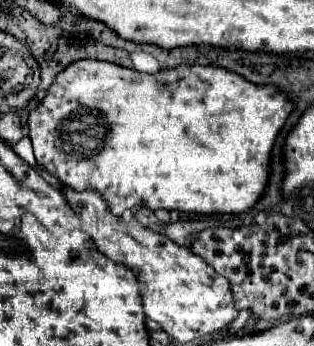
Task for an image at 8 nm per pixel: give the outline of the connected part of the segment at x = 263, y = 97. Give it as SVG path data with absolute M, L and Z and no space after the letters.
M82 60L72 62L58 78L54 78L46 98L30 112L30 140L34 146L34 156L40 166L44 166L52 176L56 176L64 186L72 190L96 190L104 198L108 210L114 216L122 216L124 210L132 208L140 200L146 202L150 210L178 210L178 212L200 212L200 214L240 214L252 210L266 194L270 180L272 148L278 132L282 130L286 118L292 114L294 102L274 84L254 84L246 78L220 68L220 66L178 66L170 70L160 70L158 74L142 74L132 68L124 68L112 62Z

